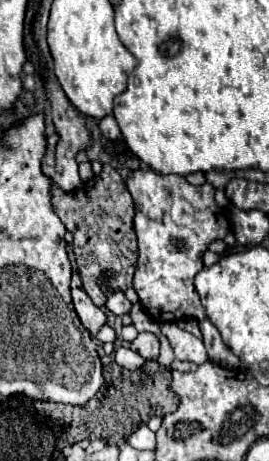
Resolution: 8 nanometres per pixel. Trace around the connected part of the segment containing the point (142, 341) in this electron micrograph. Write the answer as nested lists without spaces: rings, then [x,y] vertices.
[[[139,333],[137,339],[131,343],[131,349],[137,351],[145,359],[159,357],[159,337],[153,333]]]

